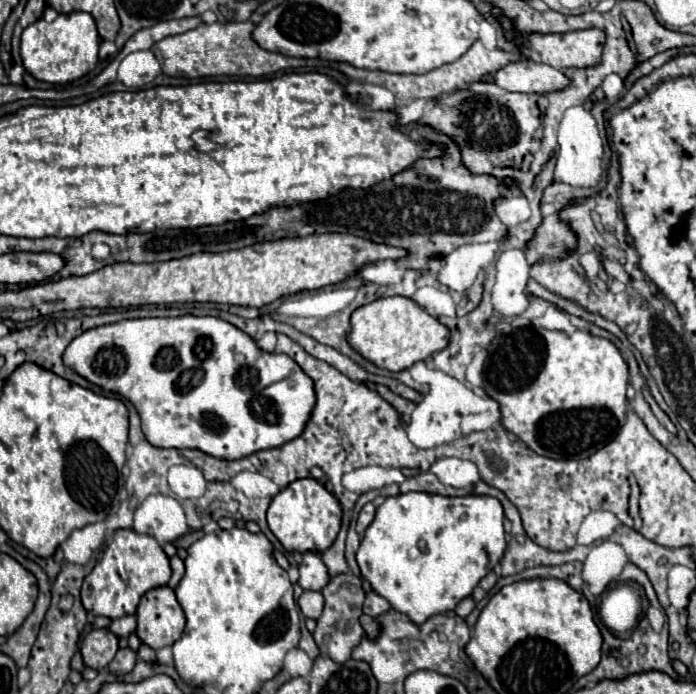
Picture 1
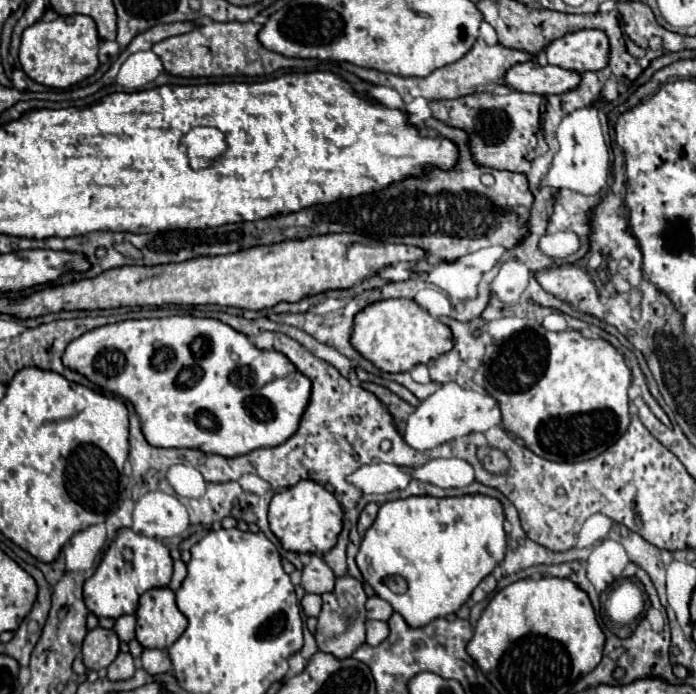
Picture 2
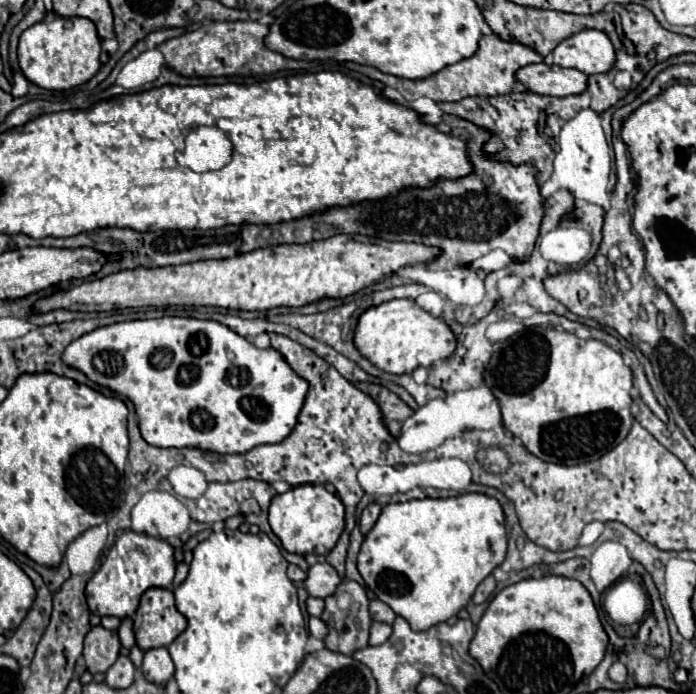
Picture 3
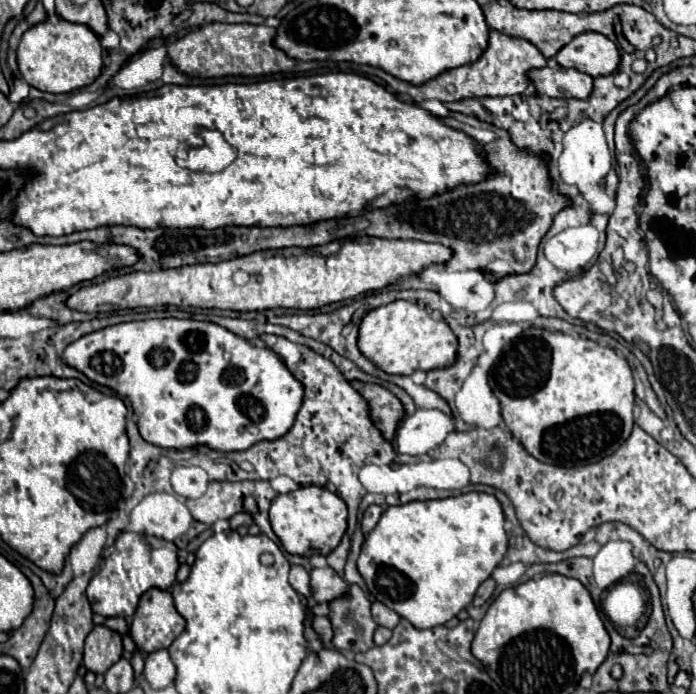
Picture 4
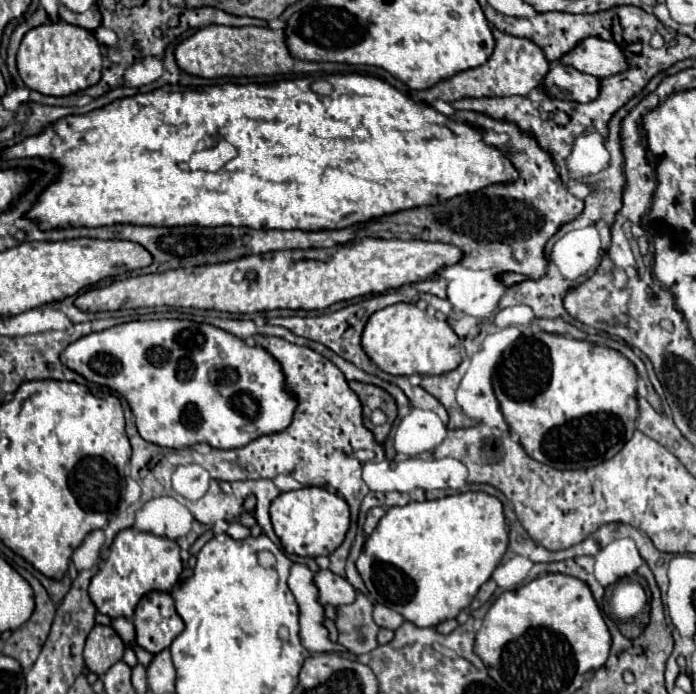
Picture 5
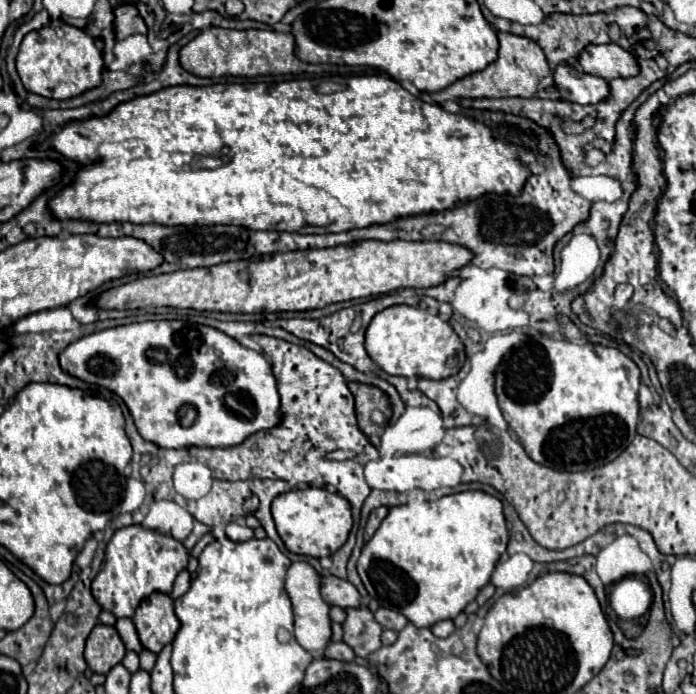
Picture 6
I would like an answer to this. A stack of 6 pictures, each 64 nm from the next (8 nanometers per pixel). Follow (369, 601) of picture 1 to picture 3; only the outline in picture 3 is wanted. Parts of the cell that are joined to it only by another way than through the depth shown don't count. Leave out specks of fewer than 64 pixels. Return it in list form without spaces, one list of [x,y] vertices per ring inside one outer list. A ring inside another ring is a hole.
[[[382,600],[370,602],[370,616],[372,616],[372,620],[386,622],[386,624],[392,624],[396,620],[396,614],[392,612],[392,608],[388,604],[384,604]]]

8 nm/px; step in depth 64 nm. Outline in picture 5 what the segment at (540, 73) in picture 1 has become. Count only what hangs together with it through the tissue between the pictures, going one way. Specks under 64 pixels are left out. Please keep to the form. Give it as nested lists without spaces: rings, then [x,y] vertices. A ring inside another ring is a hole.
[[[554,64],[544,78],[548,92],[560,100],[592,102],[600,94],[600,80],[596,76],[578,72],[568,64]]]

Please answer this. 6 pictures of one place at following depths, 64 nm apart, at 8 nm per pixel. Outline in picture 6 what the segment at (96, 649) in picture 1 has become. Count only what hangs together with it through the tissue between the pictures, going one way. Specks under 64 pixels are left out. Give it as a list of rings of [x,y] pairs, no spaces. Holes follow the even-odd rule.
[[[106,624],[94,626],[92,634],[86,640],[86,652],[84,652],[84,658],[92,672],[108,674],[116,664],[122,662],[124,654],[126,654],[124,642],[114,626]]]

